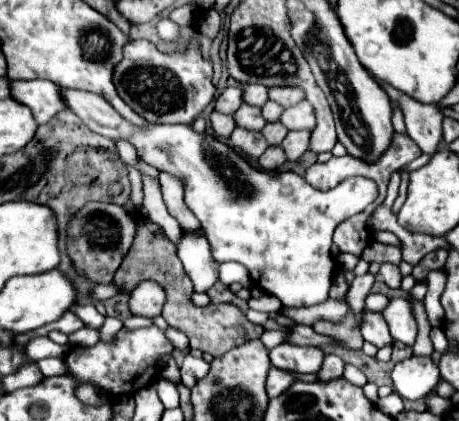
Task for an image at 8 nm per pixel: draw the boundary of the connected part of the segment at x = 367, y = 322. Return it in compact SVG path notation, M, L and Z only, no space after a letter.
M364 310L362 312L362 324L360 324L360 330L362 330L362 336L364 340L372 342L374 346L382 348L386 344L394 344L390 332L388 332L388 326L386 326L386 320L380 312L374 312L374 310Z

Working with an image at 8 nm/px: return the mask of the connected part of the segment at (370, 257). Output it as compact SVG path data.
M376 241L370 242L362 253L362 258L366 262L392 262L392 264L400 264L400 258L402 258L402 252L400 248L396 246L386 246Z

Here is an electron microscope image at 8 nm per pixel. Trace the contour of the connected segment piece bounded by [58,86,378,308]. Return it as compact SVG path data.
M58 86L58 90L62 94L66 108L72 110L78 118L82 118L82 122L92 132L98 132L110 140L114 138L130 140L136 146L138 154L144 158L144 162L148 162L150 166L158 170L166 170L182 178L184 188L186 188L184 200L188 208L194 212L194 216L200 220L210 240L212 256L216 262L232 260L232 262L244 264L250 272L252 282L264 292L280 298L284 306L292 306L292 308L312 306L328 298L332 274L338 270L338 264L330 254L332 232L342 220L362 212L368 204L372 204L378 198L378 186L374 180L364 178L364 176L350 176L344 182L340 182L336 188L328 192L320 192L294 172L272 174L272 172L254 170L242 156L238 156L224 142L204 132L196 134L186 124L174 124L174 126L156 124L156 126L150 126L148 130L130 128L130 124L126 124L126 120L122 120L122 116L118 116L118 112L114 112L114 108L106 104L106 100L102 100L102 96L94 92L76 90L76 88L64 88L64 86Z

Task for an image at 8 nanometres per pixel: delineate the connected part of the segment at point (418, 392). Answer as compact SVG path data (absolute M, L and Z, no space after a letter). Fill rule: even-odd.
M412 356L408 360L402 360L392 370L392 382L394 392L408 400L424 398L432 386L438 382L440 372L438 366L428 358Z

